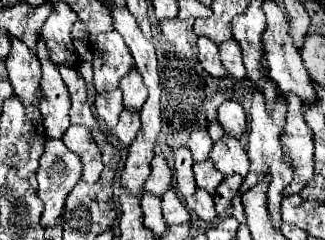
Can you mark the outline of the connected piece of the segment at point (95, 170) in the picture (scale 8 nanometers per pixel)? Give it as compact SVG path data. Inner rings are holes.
M70 125L66 129L66 133L62 135L62 141L70 151L80 155L82 165L84 165L82 179L88 185L94 185L100 179L104 165L102 165L102 159L100 159L100 149L92 141L90 131L86 127L80 127L80 125Z

